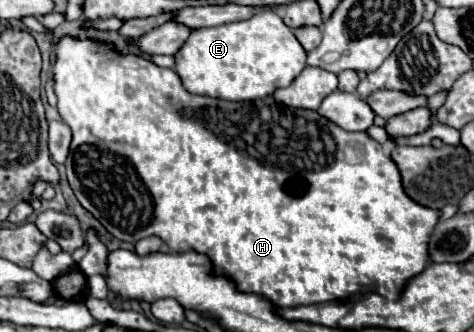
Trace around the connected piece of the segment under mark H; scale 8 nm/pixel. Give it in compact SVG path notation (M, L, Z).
M62 37L52 45L52 55L56 63L52 65L54 93L58 97L58 113L62 121L72 129L72 145L70 155L66 159L66 175L68 183L84 209L88 209L108 233L112 233L120 241L136 243L146 235L158 235L170 251L198 251L206 253L214 263L214 271L220 273L224 269L242 289L260 293L272 299L278 307L300 307L300 305L318 305L328 301L348 301L360 293L378 293L390 301L400 299L404 285L422 273L430 265L428 257L428 241L432 229L440 221L440 211L428 209L424 205L416 205L404 189L396 163L384 153L382 145L368 137L366 131L350 133L318 115L316 111L292 109L280 105L274 97L258 99L258 101L218 101L210 97L190 95L174 69L164 69L140 55L122 55L116 51L112 43L94 41L94 39L74 39Z

